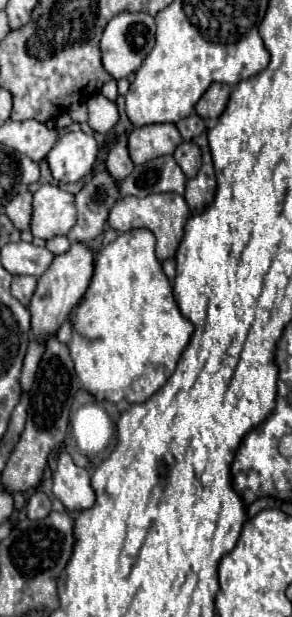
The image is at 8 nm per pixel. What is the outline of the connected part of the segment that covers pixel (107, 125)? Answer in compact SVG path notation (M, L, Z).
M94 94L94 98L88 100L88 114L90 114L88 126L98 134L112 132L116 122L120 120L116 104L104 98L102 94Z

